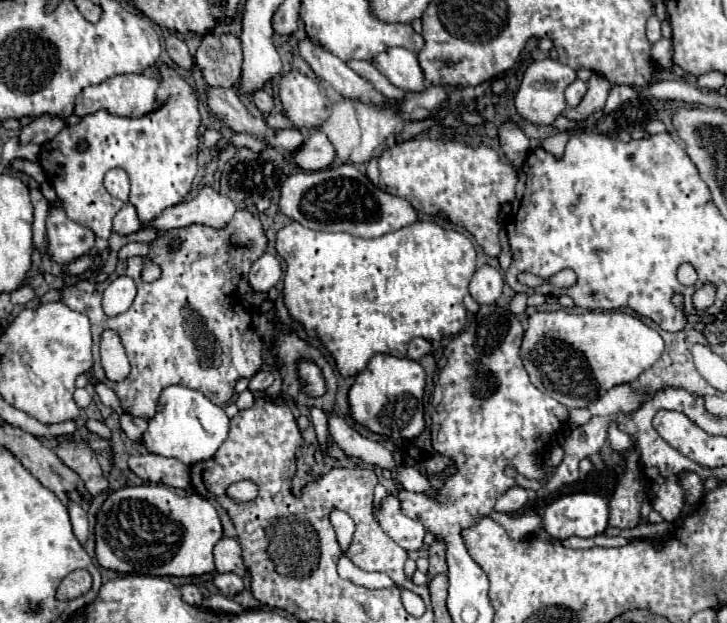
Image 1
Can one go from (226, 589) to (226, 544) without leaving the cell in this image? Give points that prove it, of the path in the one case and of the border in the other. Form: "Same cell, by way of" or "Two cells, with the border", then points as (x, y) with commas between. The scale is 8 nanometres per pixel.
Two cells, with the border (217, 573), (234, 573), (235, 575), (238, 575), (239, 577), (246, 579)

